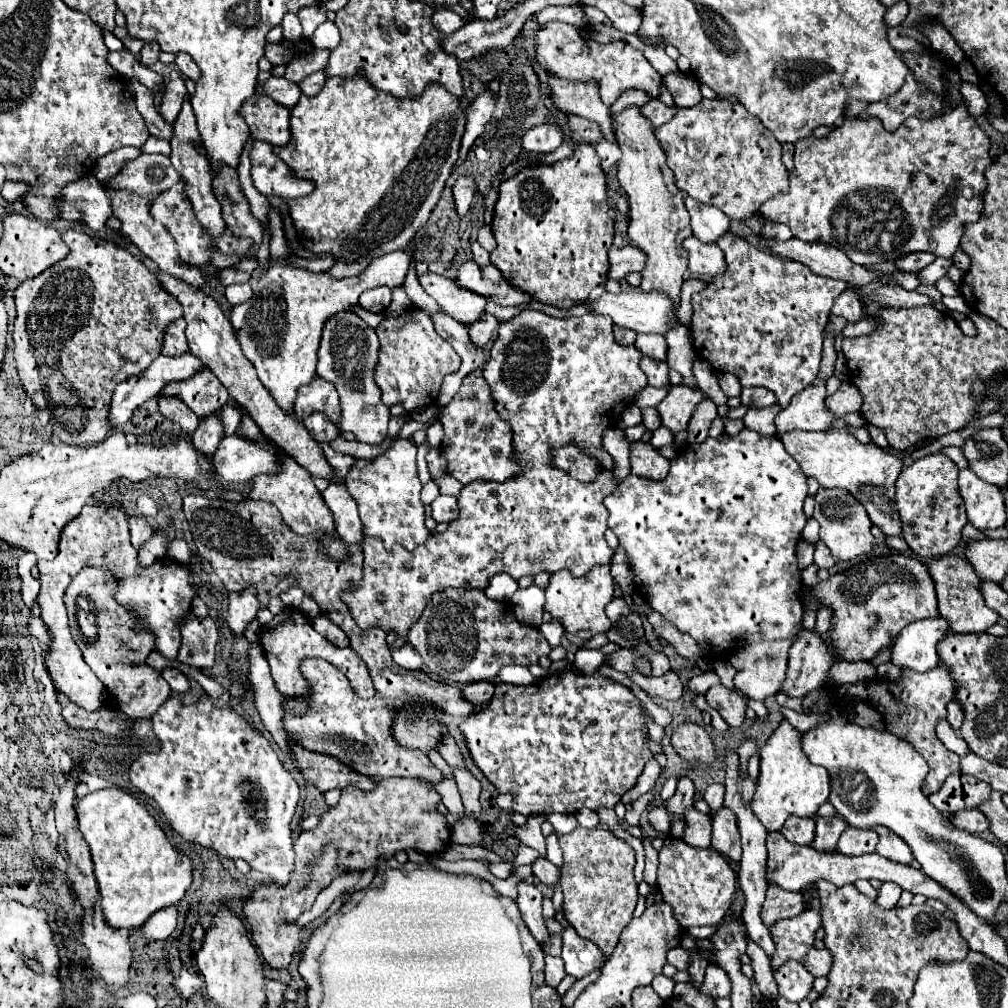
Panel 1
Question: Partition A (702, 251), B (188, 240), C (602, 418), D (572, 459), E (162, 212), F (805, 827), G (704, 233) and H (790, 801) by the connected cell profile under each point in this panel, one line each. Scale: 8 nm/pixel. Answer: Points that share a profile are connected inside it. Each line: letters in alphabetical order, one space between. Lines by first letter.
A
B E
C
D
F
G
H

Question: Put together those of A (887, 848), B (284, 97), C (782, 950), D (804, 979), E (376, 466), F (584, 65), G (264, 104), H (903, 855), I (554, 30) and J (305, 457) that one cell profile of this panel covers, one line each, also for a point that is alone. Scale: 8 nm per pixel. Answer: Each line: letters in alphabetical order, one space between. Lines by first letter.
A H
B
C
D
E
F I
G
J

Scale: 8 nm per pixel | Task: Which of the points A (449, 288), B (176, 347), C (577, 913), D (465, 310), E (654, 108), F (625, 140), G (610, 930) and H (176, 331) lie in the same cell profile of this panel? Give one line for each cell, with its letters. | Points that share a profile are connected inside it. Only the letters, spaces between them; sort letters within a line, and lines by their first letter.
A D
B H
C G
E
F

